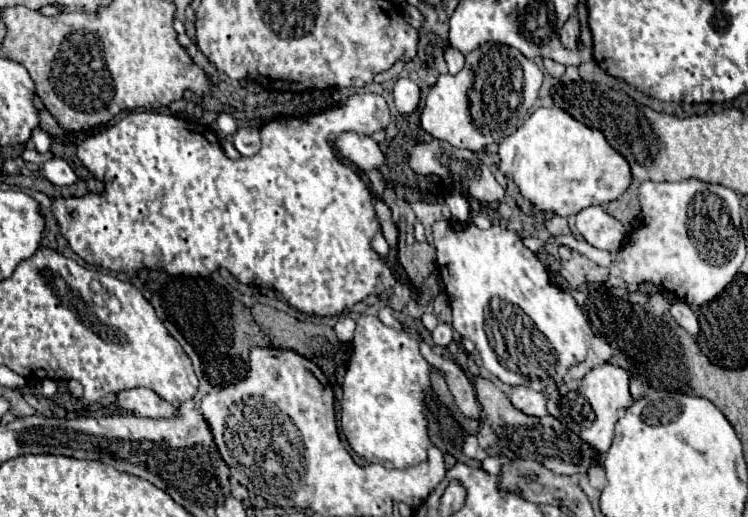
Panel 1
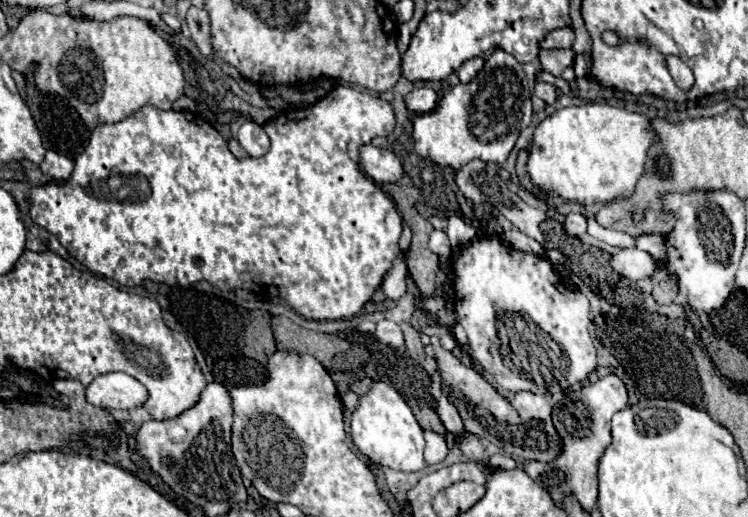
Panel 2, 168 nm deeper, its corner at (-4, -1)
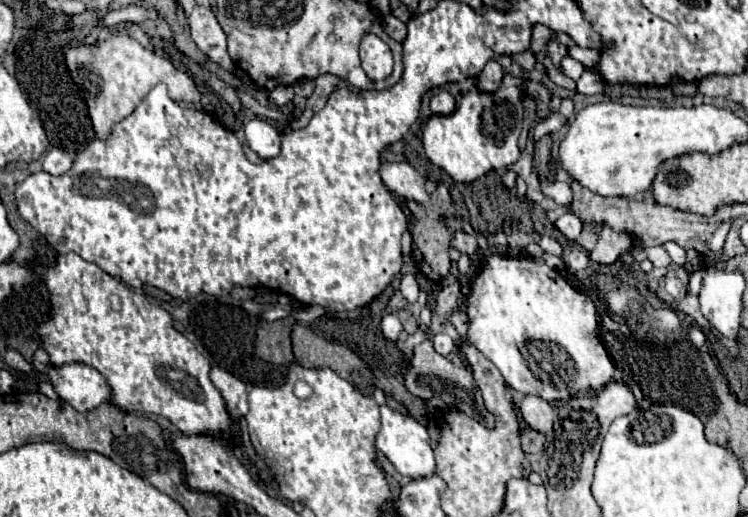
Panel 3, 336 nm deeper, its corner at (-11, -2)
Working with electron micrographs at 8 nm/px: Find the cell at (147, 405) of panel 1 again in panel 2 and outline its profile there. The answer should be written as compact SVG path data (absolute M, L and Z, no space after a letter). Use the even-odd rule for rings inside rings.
M108 373L88 385L86 399L102 409L136 409L148 401L148 389L126 373Z

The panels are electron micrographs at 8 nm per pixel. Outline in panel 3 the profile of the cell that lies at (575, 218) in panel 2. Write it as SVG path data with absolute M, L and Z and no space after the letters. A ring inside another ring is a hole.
M571 212L561 214L561 216L557 218L555 226L557 226L557 230L559 230L563 236L567 236L569 240L575 240L575 238L581 234L581 228L583 228L581 220L579 220L575 214L571 214Z

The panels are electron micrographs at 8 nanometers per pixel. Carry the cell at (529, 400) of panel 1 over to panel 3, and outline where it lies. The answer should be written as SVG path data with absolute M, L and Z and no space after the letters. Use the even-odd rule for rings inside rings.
M525 396L525 400L519 406L523 420L537 432L541 432L546 438L545 446L548 447L553 442L553 408L549 406L549 402L545 402L543 398L537 396Z

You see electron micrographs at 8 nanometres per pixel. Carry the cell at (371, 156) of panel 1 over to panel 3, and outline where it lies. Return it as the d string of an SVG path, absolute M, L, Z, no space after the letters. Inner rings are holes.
M407 162L383 164L381 166L381 178L393 194L397 194L405 200L413 200L417 204L425 204L429 200L429 194L425 190L425 176L421 176Z

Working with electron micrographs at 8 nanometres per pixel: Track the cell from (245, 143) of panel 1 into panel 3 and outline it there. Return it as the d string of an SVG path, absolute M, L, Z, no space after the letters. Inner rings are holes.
M259 118L249 120L245 126L245 136L249 148L257 152L261 158L275 158L279 154L281 136L267 120L259 120Z

